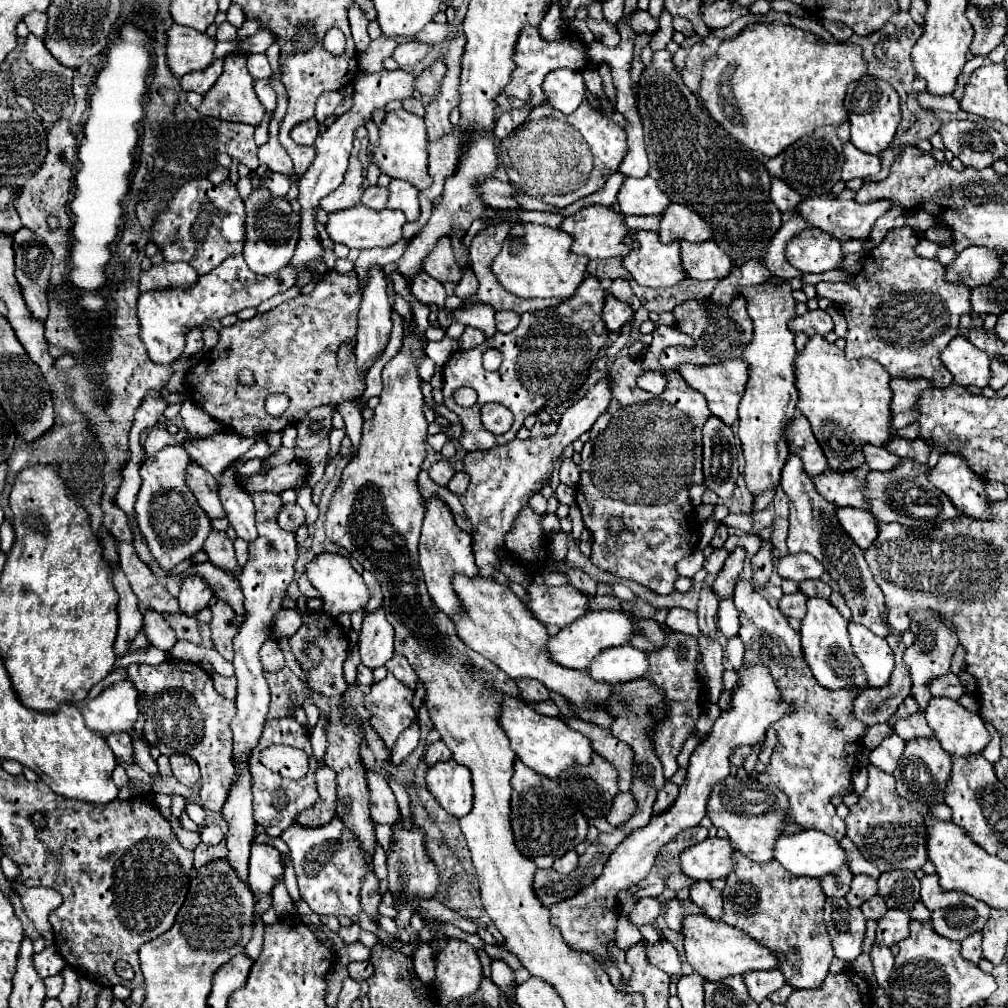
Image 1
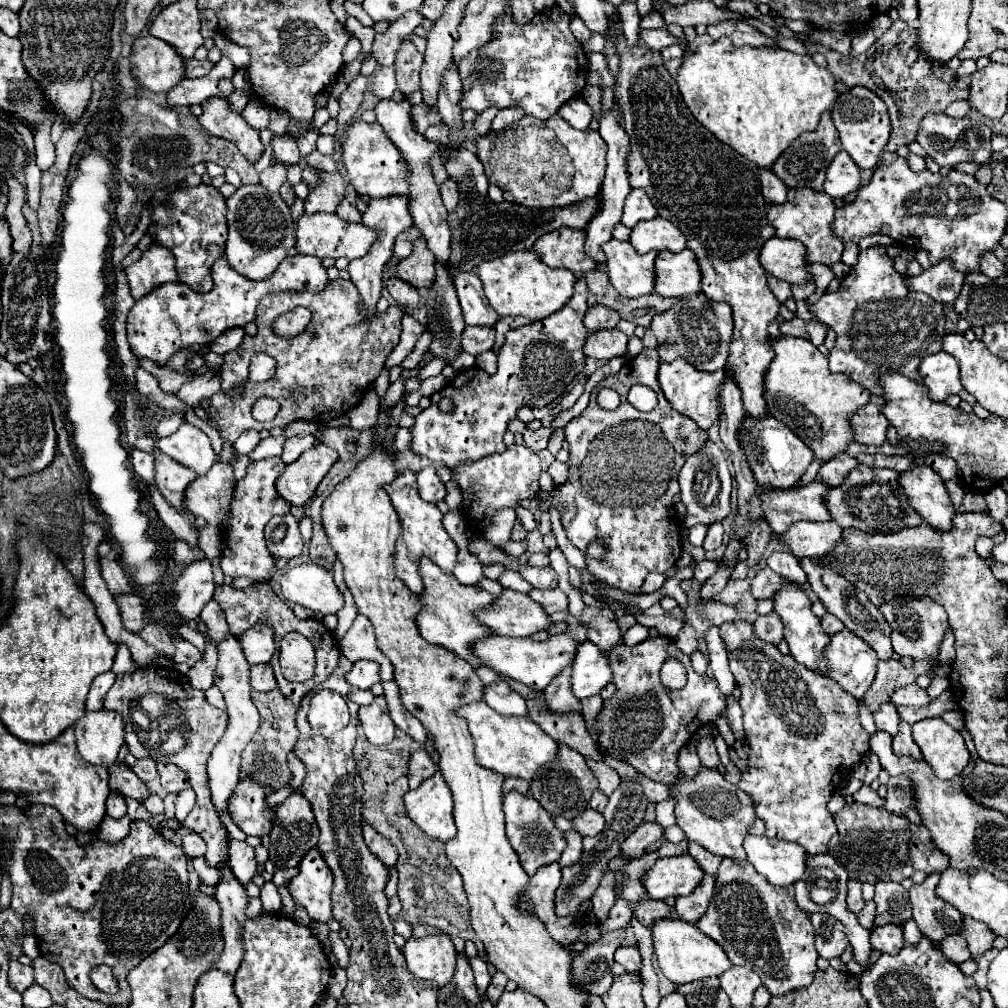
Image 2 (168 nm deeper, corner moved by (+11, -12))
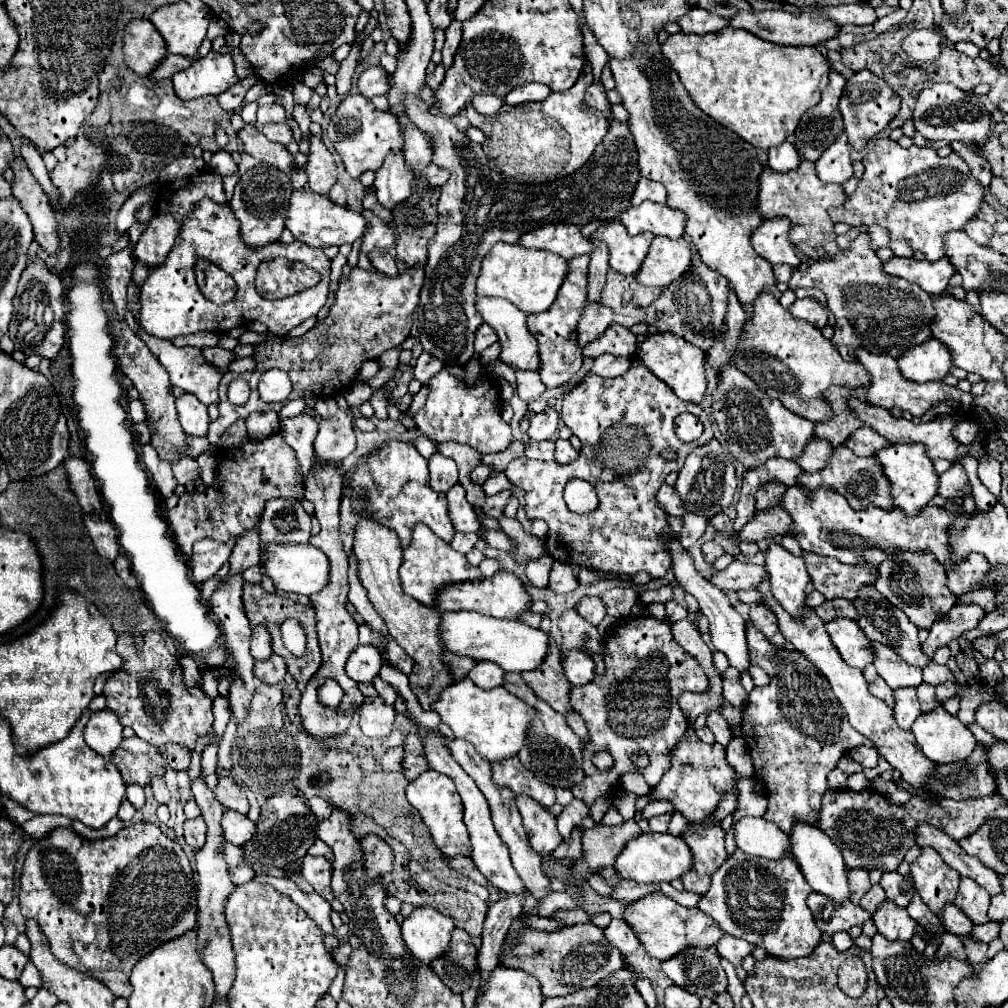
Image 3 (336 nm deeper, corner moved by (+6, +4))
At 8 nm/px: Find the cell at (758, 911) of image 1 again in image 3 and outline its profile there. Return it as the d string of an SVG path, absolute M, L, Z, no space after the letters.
M736 850L712 876L712 886L700 898L698 910L712 916L726 934L762 946L770 956L788 962L808 956L822 936L806 906L810 892L812 888L806 884L802 872L798 872L798 864L794 864L792 856L766 860Z

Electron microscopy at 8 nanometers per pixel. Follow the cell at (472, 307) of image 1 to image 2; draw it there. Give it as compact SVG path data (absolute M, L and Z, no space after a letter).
M487 350L476 356L476 365L484 369L489 375L497 372L497 357L493 350Z

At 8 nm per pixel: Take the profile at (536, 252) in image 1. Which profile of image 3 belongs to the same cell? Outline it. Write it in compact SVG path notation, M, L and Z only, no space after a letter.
M498 242L482 260L476 292L480 296L506 298L522 312L536 314L550 308L566 274L568 274L568 262L558 254L552 254L546 250L522 248L520 244Z

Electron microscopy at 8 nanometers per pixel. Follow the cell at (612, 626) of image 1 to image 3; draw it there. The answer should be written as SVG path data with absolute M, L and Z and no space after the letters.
M444 612L440 632L450 652L460 656L470 656L476 660L496 662L506 672L536 670L548 656L550 634L546 634L540 628L532 628L520 620L492 618L492 616L482 616L478 612Z

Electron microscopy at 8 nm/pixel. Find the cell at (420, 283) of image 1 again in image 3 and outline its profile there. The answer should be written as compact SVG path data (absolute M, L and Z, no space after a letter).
M378 250L378 252L370 252L370 262L380 270L380 272L384 272L386 276L396 276L398 274L398 266L396 266L396 260L388 254L388 252L382 252L382 250Z

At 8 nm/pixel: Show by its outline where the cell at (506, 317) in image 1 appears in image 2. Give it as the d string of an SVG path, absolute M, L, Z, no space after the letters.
M467 326L463 332L463 350L467 354L479 356L485 350L491 350L495 344L495 330L485 326Z

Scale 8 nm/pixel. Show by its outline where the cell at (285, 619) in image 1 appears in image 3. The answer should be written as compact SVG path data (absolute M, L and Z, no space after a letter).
M260 624L252 628L252 646L250 652L254 656L254 660L266 660L272 654L272 638L268 634L268 630Z

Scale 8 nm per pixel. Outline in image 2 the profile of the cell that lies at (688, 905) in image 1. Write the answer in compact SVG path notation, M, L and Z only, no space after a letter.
M643 900L643 902L637 902L637 904L633 906L633 914L635 914L637 920L639 920L643 926L647 926L647 928L651 928L653 922L659 920L659 918L675 916L675 914L673 914L673 908L669 908L669 906L667 906L665 902L661 902L661 900Z

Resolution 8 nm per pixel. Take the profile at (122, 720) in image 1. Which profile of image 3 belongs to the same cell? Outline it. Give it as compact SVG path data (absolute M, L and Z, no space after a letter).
M112 710L90 712L90 720L84 728L86 744L104 758L110 758L122 742L122 724Z

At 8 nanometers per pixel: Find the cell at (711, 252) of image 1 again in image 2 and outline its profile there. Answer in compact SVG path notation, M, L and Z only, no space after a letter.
M661 250L655 258L655 292L659 296L669 296L669 298L687 298L693 296L697 292L701 292L701 270L697 264L697 258L691 250L683 250L683 252L667 252Z

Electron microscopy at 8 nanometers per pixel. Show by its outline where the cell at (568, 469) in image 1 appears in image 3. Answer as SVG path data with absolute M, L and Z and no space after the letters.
M556 440L556 462L560 464L568 464L572 460L576 460L578 452L572 448L572 444L568 440Z

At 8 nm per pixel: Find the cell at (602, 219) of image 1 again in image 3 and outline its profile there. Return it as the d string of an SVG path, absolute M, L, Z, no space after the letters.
M574 224L542 226L534 232L526 232L526 236L522 236L520 244L526 248L554 252L566 260L572 260L574 256L580 256L580 254L588 254L594 248L594 244L590 240L586 240L582 236L580 228Z

